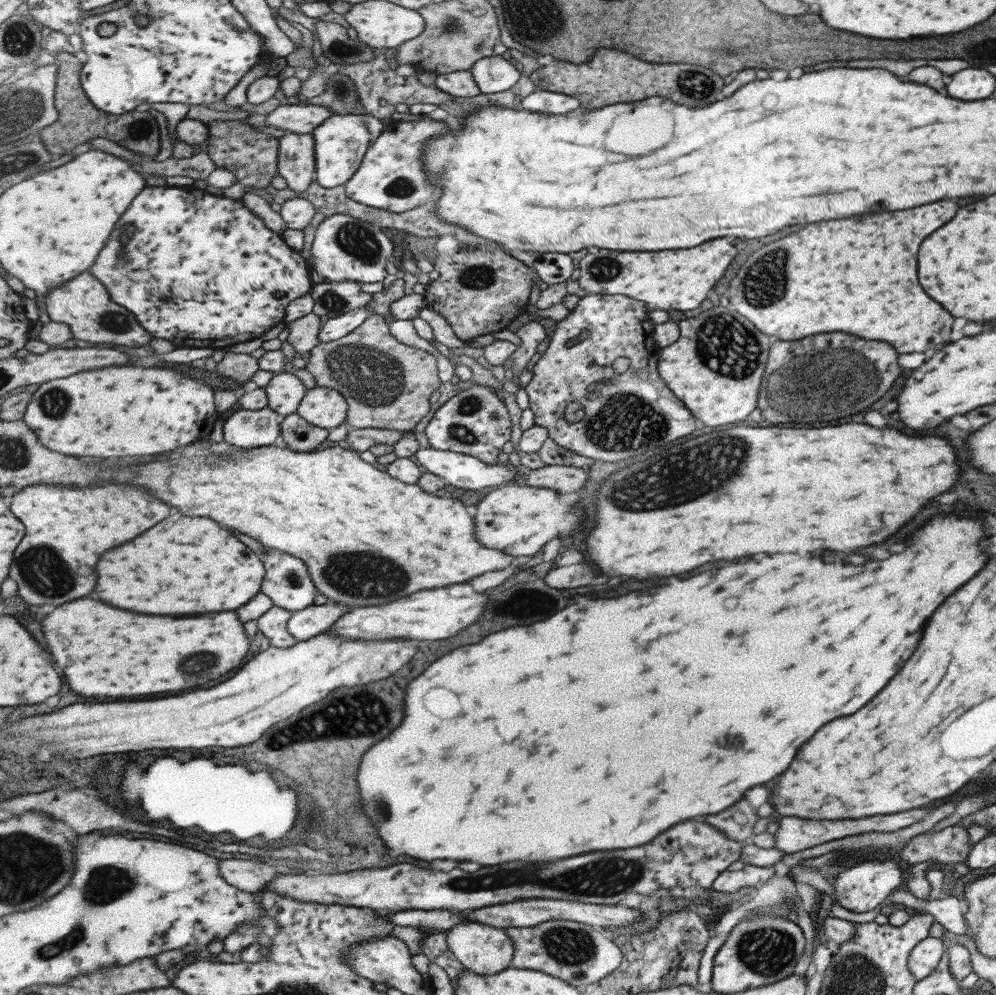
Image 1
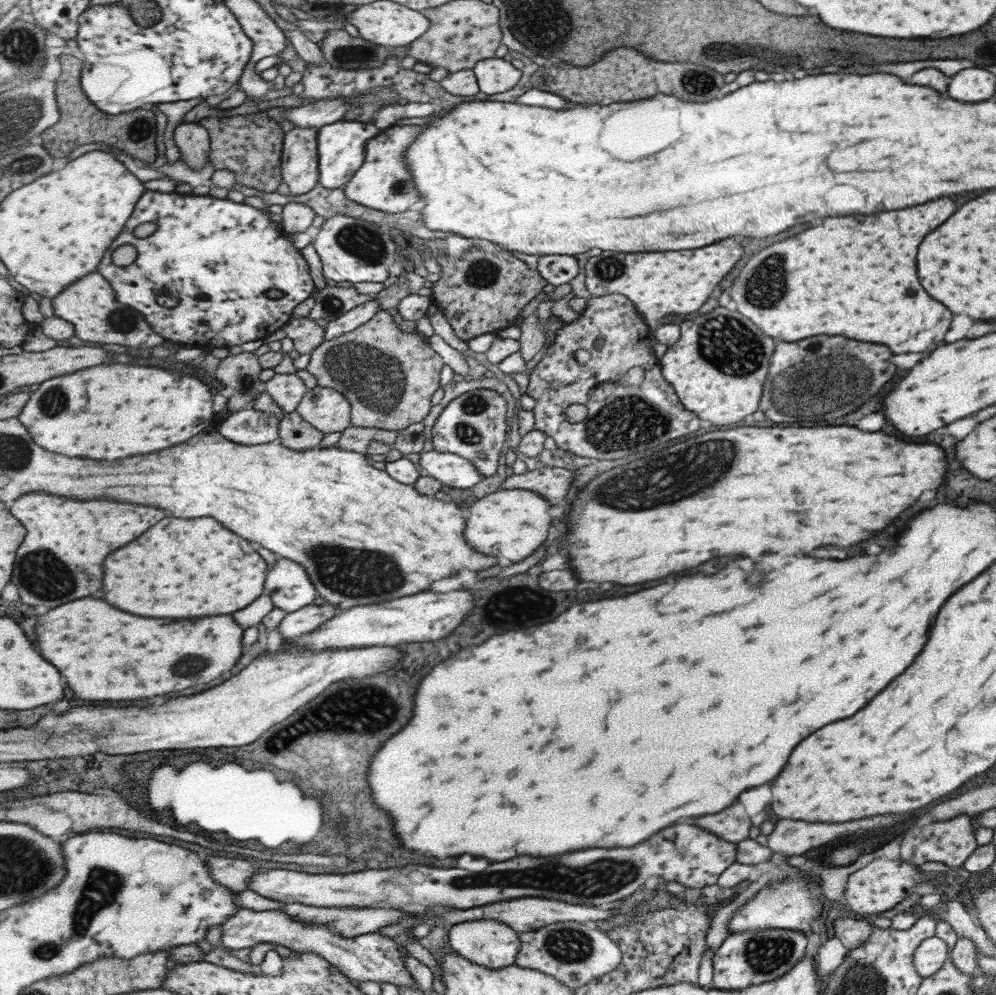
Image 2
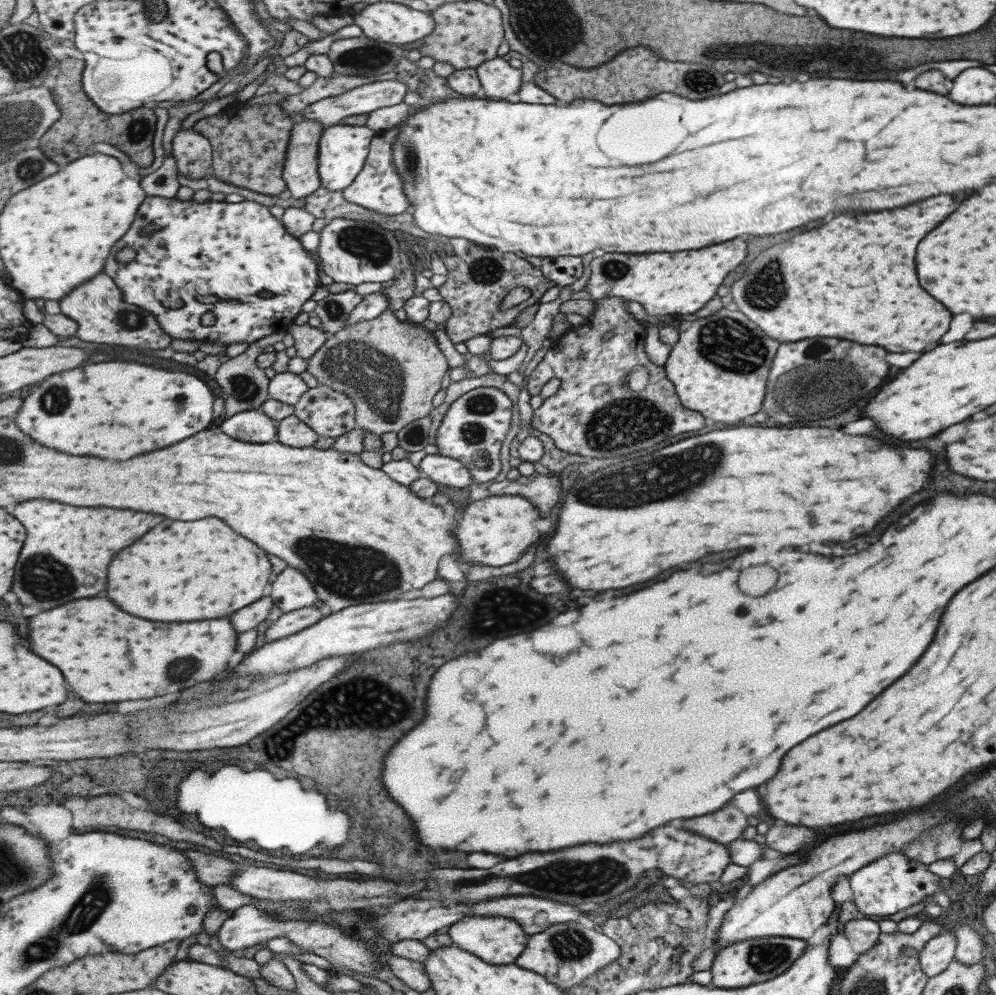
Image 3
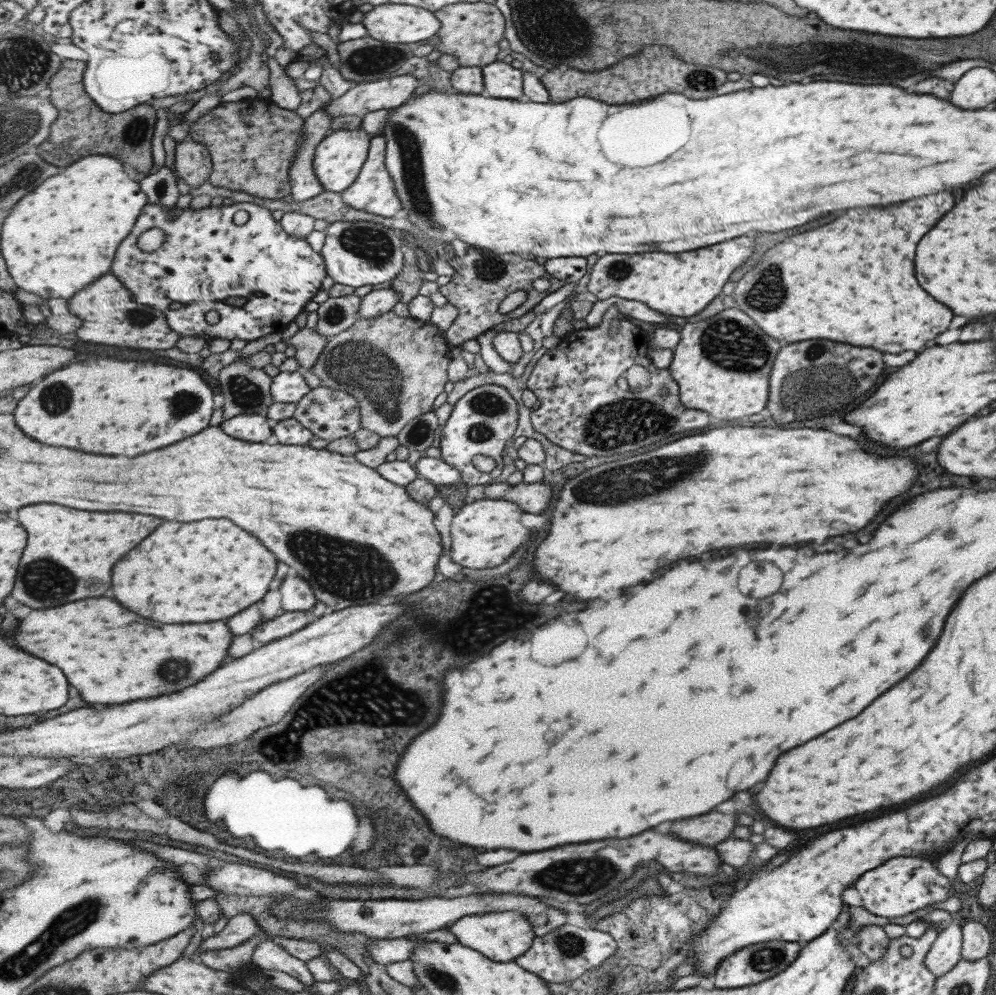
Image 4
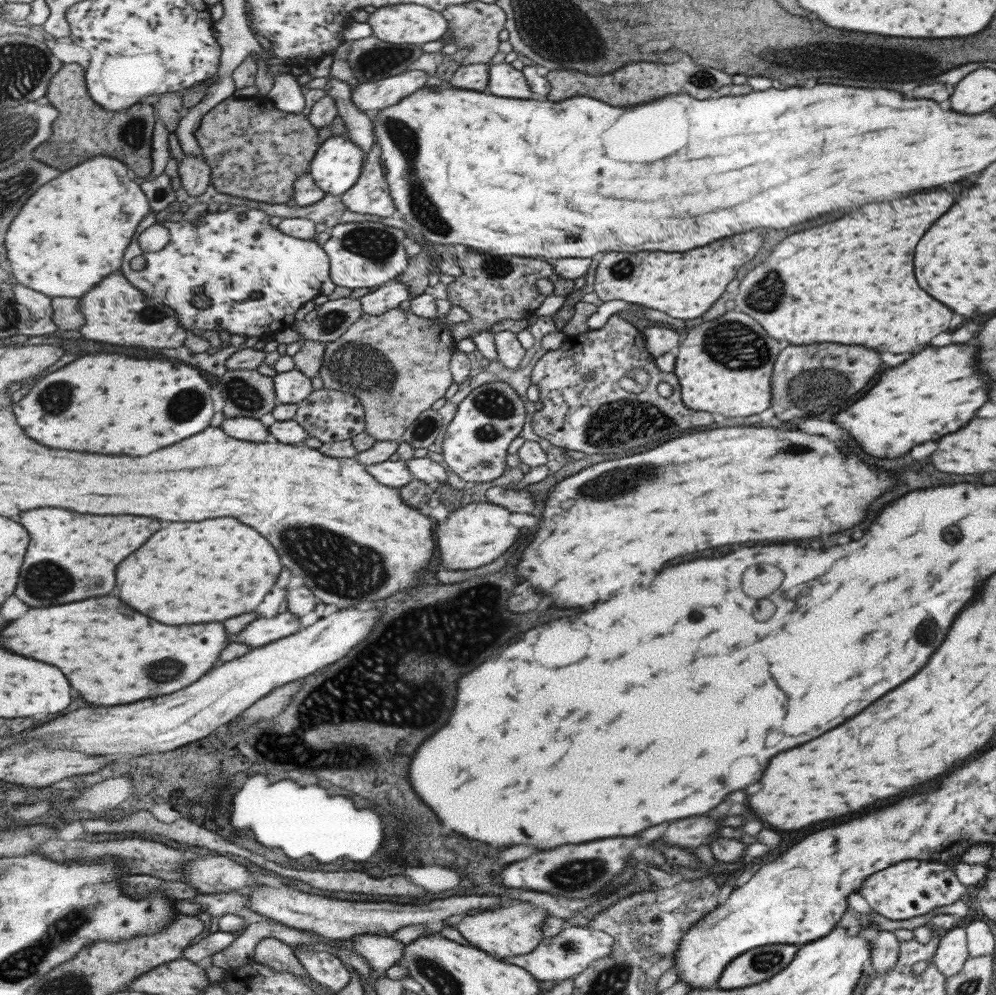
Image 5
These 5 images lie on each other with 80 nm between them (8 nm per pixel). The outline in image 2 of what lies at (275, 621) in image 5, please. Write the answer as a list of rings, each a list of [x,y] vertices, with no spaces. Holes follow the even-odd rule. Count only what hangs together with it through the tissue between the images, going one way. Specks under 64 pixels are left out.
[[[328,602],[326,605],[315,605],[313,603],[297,612],[288,613],[277,632],[283,638],[299,638],[317,630],[319,625],[325,624],[344,611],[333,603]]]

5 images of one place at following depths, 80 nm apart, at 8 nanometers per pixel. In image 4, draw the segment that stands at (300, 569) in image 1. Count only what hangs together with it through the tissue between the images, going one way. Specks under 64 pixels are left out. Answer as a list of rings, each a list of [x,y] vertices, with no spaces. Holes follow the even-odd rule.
[[[287,575],[279,588],[282,598],[282,607],[286,612],[311,610],[317,604],[318,598],[314,588],[303,577]]]

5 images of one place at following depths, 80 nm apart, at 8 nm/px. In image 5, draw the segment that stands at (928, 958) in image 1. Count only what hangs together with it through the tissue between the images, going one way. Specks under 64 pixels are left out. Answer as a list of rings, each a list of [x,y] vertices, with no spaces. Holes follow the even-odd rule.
[[[951,927],[939,939],[937,950],[930,958],[932,964],[943,976],[953,976],[962,969],[967,960],[967,940],[963,927]]]

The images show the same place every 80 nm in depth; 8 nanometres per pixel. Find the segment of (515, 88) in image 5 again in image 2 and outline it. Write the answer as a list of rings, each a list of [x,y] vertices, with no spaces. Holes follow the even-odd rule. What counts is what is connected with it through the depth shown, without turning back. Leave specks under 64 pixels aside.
[[[490,58],[479,61],[473,68],[480,90],[485,94],[499,94],[515,88],[523,76],[521,69],[503,58]]]

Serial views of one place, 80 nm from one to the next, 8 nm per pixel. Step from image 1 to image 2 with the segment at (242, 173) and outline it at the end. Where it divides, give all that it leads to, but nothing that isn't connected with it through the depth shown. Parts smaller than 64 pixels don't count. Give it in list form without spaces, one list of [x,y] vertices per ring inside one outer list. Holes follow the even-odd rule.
[[[268,110],[233,117],[207,117],[200,122],[210,132],[210,162],[213,168],[232,170],[239,183],[252,187],[258,183],[262,168],[267,170],[269,192],[275,192],[284,180],[282,175],[282,150],[286,140],[283,126],[273,122]]]

